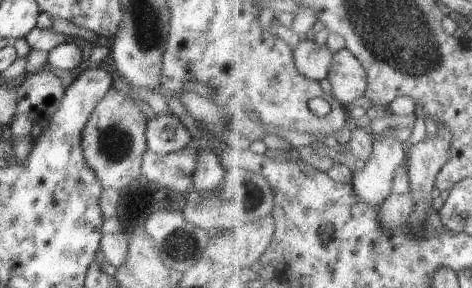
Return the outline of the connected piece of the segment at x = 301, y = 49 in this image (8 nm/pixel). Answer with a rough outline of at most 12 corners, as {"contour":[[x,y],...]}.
{"contour":[[298,38],[297,66],[304,76],[329,79],[334,52]]}

